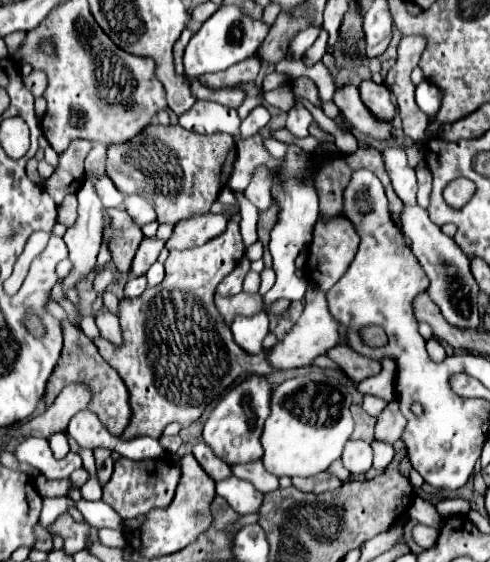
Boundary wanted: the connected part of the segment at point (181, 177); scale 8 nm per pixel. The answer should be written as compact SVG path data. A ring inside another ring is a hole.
M147 126L139 132L139 146L133 142L121 142L109 148L107 152L107 176L113 180L117 190L123 194L141 194L143 198L153 198L153 208L157 212L159 224L177 224L183 218L191 218L197 214L207 214L211 204L217 200L219 190L223 190L229 182L233 162L237 158L235 142L229 134L197 134L189 132L183 126L171 126L171 156L167 154L167 146L163 144L163 130L147 130ZM167 158L175 162L173 170L163 170L167 166Z

